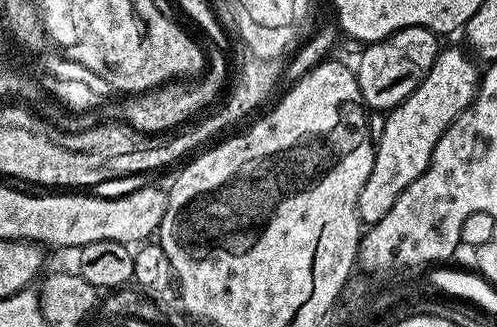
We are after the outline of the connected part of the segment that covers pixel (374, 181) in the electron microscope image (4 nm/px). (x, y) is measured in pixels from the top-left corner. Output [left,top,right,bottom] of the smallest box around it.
[357,49,479,223]

